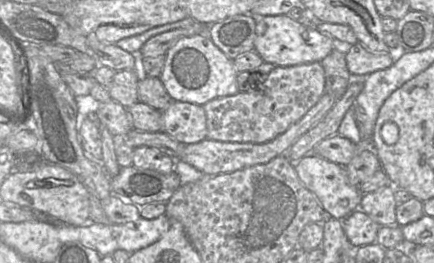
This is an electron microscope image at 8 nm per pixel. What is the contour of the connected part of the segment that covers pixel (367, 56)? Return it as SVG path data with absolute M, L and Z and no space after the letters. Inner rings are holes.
M357 42L348 50L346 63L353 77L364 77L375 71L389 68L394 62L392 54L373 53Z

